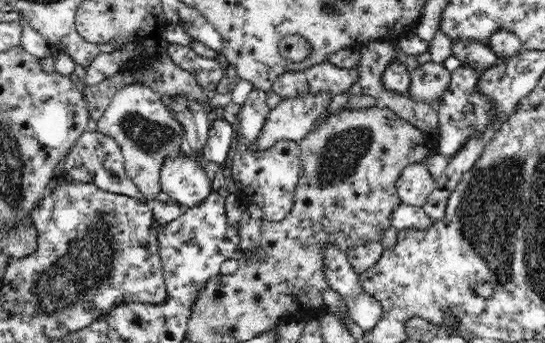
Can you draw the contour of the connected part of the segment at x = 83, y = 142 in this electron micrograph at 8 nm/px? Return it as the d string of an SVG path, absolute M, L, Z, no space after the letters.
M92 126L78 139L64 161L64 171L67 175L65 179L78 181L82 183L93 183L99 189L118 195L138 199L142 202L148 202L141 195L138 187L132 181L132 178L125 173L125 160L121 153L120 146L114 139L96 131Z

